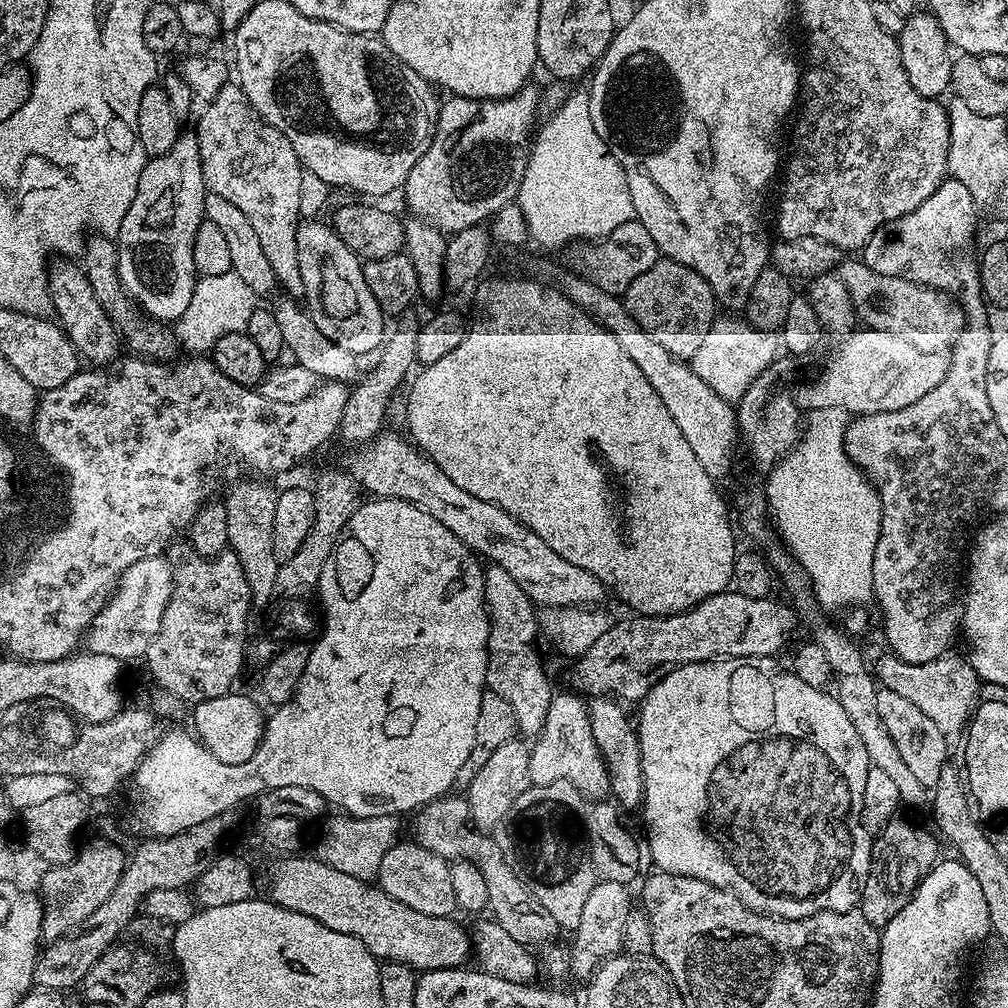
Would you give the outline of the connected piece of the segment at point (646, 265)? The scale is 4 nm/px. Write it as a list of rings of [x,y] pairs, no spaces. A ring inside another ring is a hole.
[[[635,218],[595,242],[584,242],[573,248],[576,249],[572,252],[571,271],[580,273],[590,282],[602,286],[602,290],[618,297],[623,297],[630,282],[634,282],[638,274],[646,274],[646,270],[650,270],[650,266],[654,266],[658,259],[656,243],[654,238],[650,238],[650,230],[646,230],[646,226],[642,226]]]

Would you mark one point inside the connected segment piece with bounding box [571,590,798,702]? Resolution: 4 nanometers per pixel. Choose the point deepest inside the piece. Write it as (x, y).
(625, 663)

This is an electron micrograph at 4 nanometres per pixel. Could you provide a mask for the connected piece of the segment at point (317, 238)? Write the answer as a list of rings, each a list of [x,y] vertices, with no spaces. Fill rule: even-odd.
[[[305,219],[296,230],[295,254],[298,270],[302,270],[307,309],[314,326],[318,326],[324,336],[357,354],[375,353],[386,337],[384,312],[378,306],[374,294],[370,294],[370,286],[366,286],[364,265],[360,257],[352,253],[342,238],[338,238],[331,223],[324,221],[323,224],[321,220]]]

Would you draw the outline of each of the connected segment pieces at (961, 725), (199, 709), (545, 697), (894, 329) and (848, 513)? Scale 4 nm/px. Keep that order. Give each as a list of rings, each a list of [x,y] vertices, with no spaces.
[[[886,652],[877,660],[876,668],[874,664],[874,674],[881,687],[893,690],[908,702],[913,702],[914,706],[922,710],[922,714],[929,715],[937,723],[938,730],[949,738],[955,737],[954,734],[959,731],[961,733],[967,727],[982,687],[980,676],[967,657],[955,652],[924,663],[908,663],[891,652]]]
[[[233,690],[222,698],[210,698],[191,709],[190,718],[195,735],[206,750],[210,750],[218,762],[238,766],[246,762],[264,737],[264,725],[266,723],[266,712],[263,712],[248,696],[243,696],[239,690]]]
[[[488,564],[484,568],[484,605],[488,611],[487,691],[498,694],[498,698],[514,709],[517,729],[525,737],[535,738],[542,726],[546,726],[546,714],[554,695],[554,687],[540,661],[540,652],[535,648],[537,605],[532,603],[526,590],[522,590],[522,586],[518,586],[518,582],[514,582],[514,578],[497,564]]]
[[[860,258],[841,259],[838,275],[846,290],[850,290],[850,298],[856,307],[856,319],[863,327],[898,334],[918,350],[926,350],[926,354],[947,353],[964,329],[964,310],[959,300],[948,292],[916,284],[901,276],[875,272]]]
[[[817,408],[811,413],[804,437],[767,473],[766,499],[775,531],[789,552],[795,554],[808,578],[821,609],[864,606],[873,599],[874,550],[882,526],[882,502],[876,487],[844,449],[844,431],[850,413],[845,408]]]

